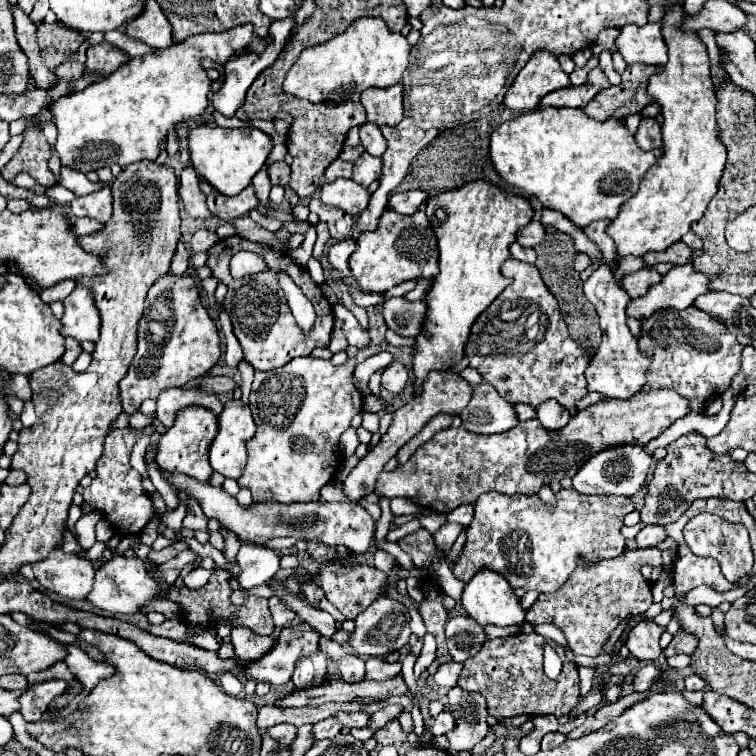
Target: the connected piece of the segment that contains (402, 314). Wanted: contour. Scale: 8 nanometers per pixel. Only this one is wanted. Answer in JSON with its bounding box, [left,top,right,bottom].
[383,297,425,337]

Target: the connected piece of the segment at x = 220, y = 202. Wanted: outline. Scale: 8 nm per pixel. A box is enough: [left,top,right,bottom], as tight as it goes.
[199,179,257,219]

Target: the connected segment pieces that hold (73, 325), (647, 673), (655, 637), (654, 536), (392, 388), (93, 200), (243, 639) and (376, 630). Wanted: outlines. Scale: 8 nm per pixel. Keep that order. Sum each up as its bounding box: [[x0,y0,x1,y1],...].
[[63,285,99,341],[633,663,661,691],[625,623,665,661],[635,525,667,549],[381,361,409,395],[71,187,113,223],[231,627,275,661],[351,597,409,657]]

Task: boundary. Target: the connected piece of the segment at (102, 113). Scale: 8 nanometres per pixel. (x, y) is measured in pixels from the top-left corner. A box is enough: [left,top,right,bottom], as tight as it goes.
[51,23,267,173]

